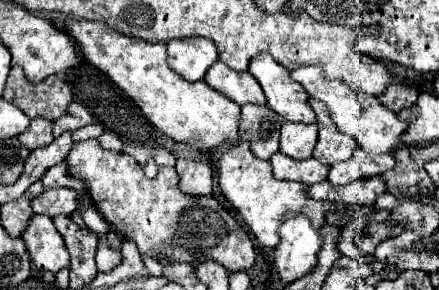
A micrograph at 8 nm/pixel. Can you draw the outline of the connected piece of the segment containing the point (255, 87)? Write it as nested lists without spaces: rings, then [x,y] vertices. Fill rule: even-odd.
[[[216,62],[208,68],[204,82],[238,106],[266,104],[266,96],[256,78],[252,78],[248,72],[236,72],[222,62]]]

